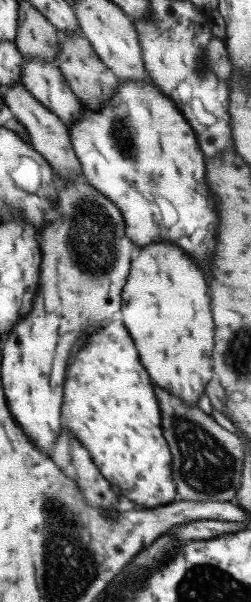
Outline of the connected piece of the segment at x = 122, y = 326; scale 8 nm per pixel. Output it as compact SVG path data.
M123 321L106 322L95 332L77 356L72 357L65 382L62 423L94 457L102 474L134 508L157 509L174 501L175 485L171 481L171 449L163 429L162 408L155 393L154 380L143 366L134 336Z

